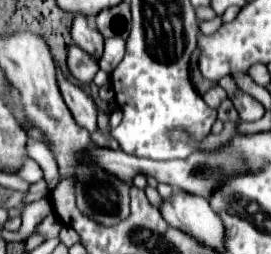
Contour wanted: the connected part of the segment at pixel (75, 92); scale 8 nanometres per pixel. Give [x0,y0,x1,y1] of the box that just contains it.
[58,71,96,133]

